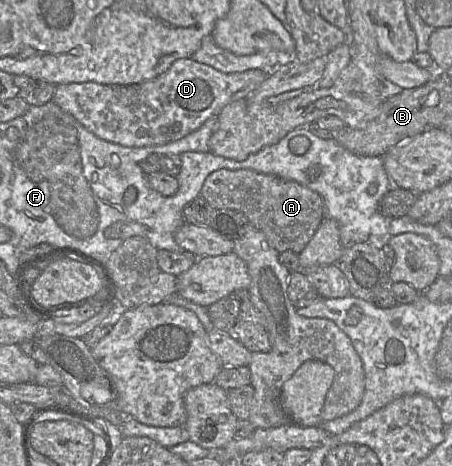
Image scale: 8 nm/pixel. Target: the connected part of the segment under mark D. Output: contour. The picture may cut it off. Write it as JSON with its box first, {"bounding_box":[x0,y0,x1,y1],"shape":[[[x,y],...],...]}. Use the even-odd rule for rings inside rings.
{"bounding_box":[52,57,271,147],"shape":[[[189,57],[175,61],[165,73],[155,79],[139,84],[105,85],[84,82],[57,85],[52,101],[102,140],[124,147],[157,146],[185,137],[198,129],[206,120],[218,115],[218,112],[229,103],[245,99],[267,79],[269,72],[271,71],[256,69],[222,73]]]}

